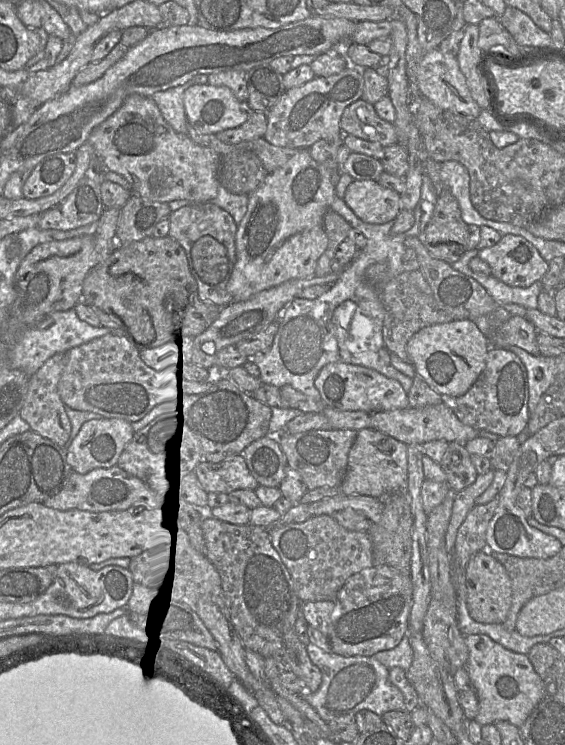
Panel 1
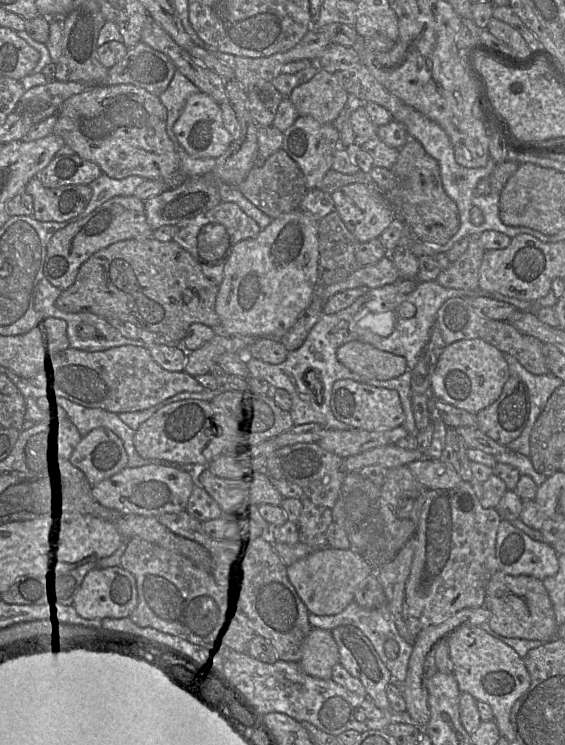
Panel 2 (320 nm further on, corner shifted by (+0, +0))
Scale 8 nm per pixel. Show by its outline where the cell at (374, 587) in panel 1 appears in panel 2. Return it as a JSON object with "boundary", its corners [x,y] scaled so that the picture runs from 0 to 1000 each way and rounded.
{"boundary":[[[816,646],[809,652],[796,656],[756,658],[752,674],[749,677],[736,713],[729,721],[736,722],[736,736],[727,757],[726,769],[717,784],[717,805],[713,811],[713,830],[731,852],[740,852],[749,844],[761,839],[777,838],[798,828],[807,821],[821,816],[857,815],[860,788],[869,774],[883,766],[876,744],[878,721],[887,701],[887,694],[878,682],[855,682],[841,660],[835,647]]]}

